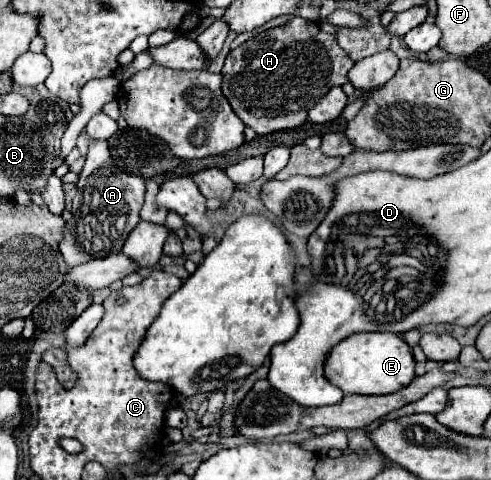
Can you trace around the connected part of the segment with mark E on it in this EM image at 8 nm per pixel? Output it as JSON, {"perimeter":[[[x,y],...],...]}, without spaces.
{"perimeter":[[[353,333],[343,339],[325,355],[325,377],[329,383],[337,385],[343,393],[357,395],[387,395],[409,385],[415,377],[415,361],[409,345],[395,333]]]}

